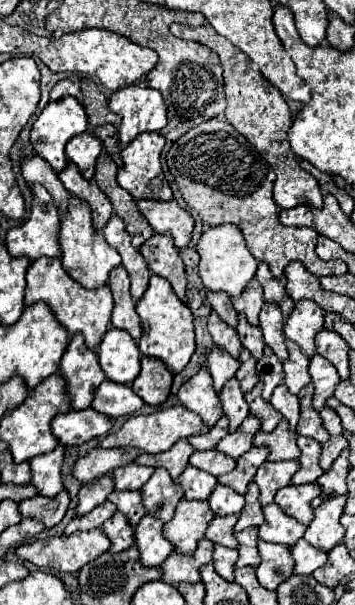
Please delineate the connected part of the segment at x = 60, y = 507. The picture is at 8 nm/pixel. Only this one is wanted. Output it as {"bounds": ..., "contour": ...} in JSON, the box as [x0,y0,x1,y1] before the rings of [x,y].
{"bounds":[20,490,70,528],"contour":[[[62,490],[58,496],[54,496],[50,500],[36,494],[30,500],[22,500],[20,512],[24,518],[36,518],[36,520],[44,522],[46,528],[52,528],[64,518],[68,504],[70,504],[70,496],[66,490]]]}

